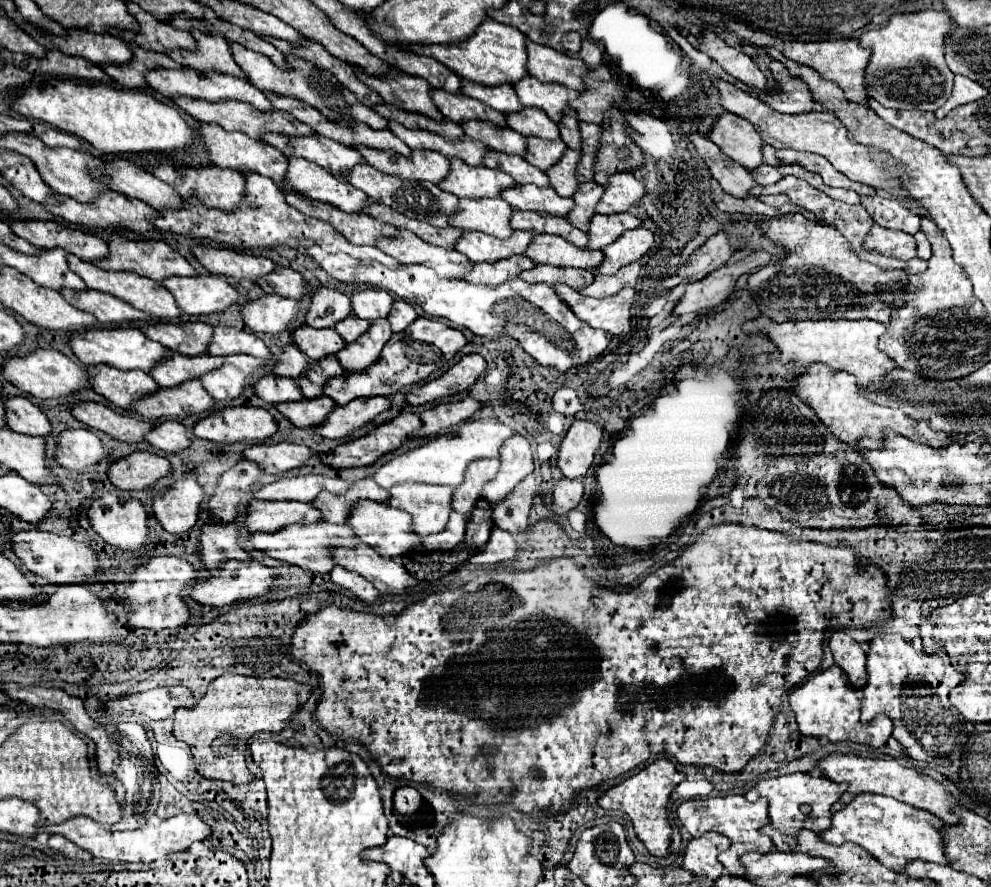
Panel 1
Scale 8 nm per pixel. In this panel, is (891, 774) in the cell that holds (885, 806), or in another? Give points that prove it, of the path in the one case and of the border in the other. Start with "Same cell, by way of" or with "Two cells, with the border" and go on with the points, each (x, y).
Two cells, with the border (833, 814), (839, 813), (858, 795), (885, 795), (886, 797), (896, 799), (896, 801), (929, 811), (932, 815), (939, 817), (945, 825)

